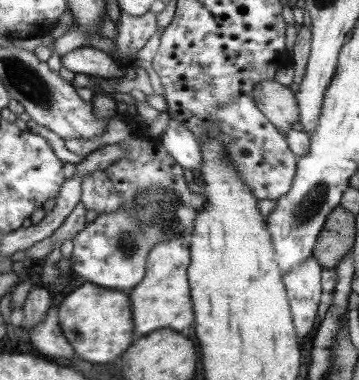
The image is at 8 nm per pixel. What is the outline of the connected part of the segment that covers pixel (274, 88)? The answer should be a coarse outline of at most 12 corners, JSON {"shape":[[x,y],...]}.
{"shape":[[260,81],[253,97],[262,114],[283,132],[299,121],[289,86]]}

